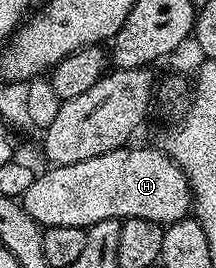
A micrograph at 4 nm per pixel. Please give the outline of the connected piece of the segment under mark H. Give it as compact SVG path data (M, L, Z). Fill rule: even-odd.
M123 146L100 154L98 157L87 158L72 165L47 167L47 172L39 171L34 177L32 186L20 198L22 209L43 229L52 226L76 226L91 228L96 222L105 220L127 220L128 218L148 218L148 222L156 222L163 226L175 224L177 220L185 220L192 212L190 183L180 166L161 147L130 148Z

